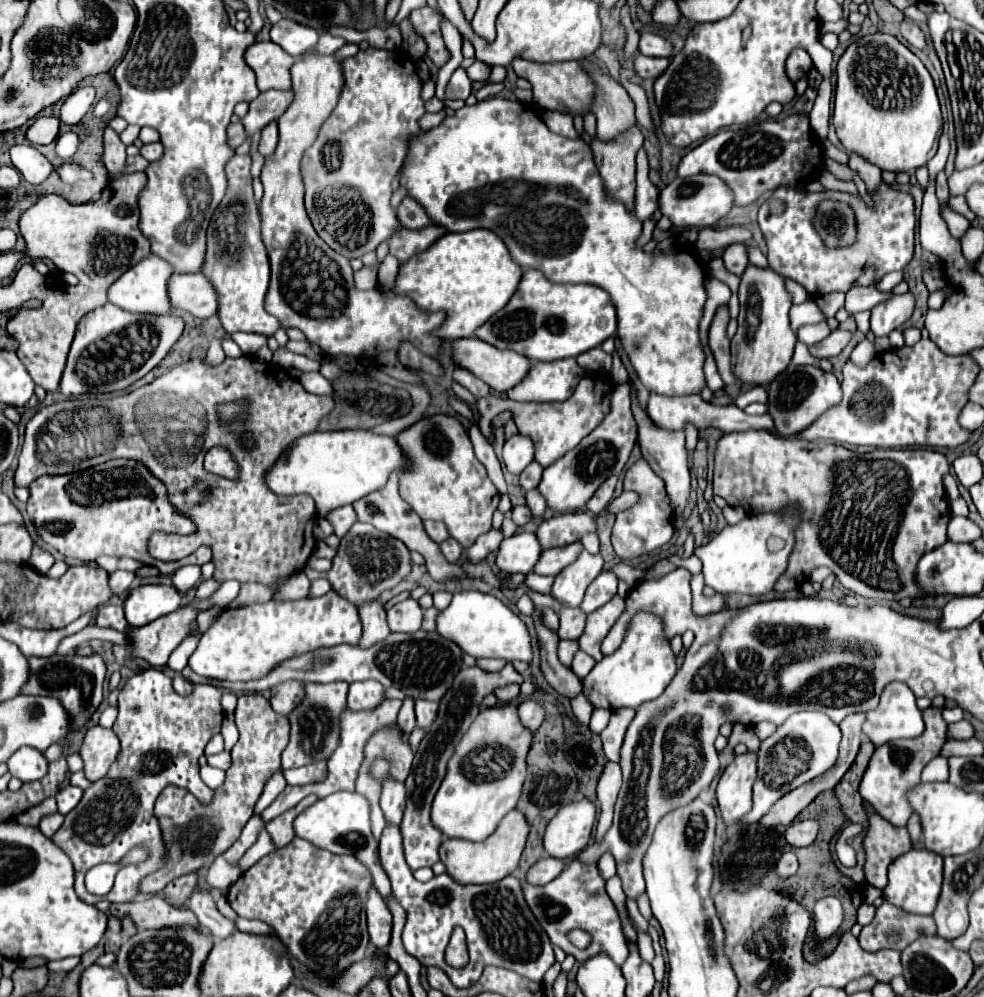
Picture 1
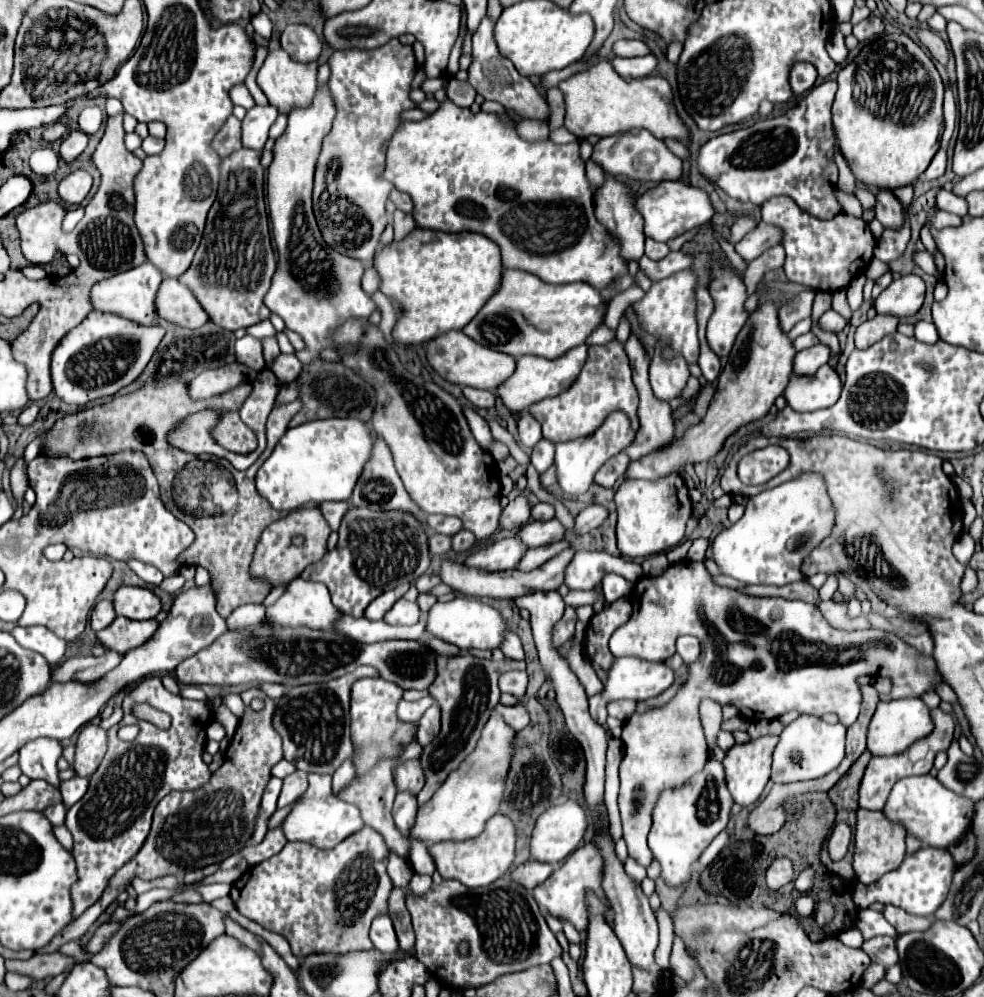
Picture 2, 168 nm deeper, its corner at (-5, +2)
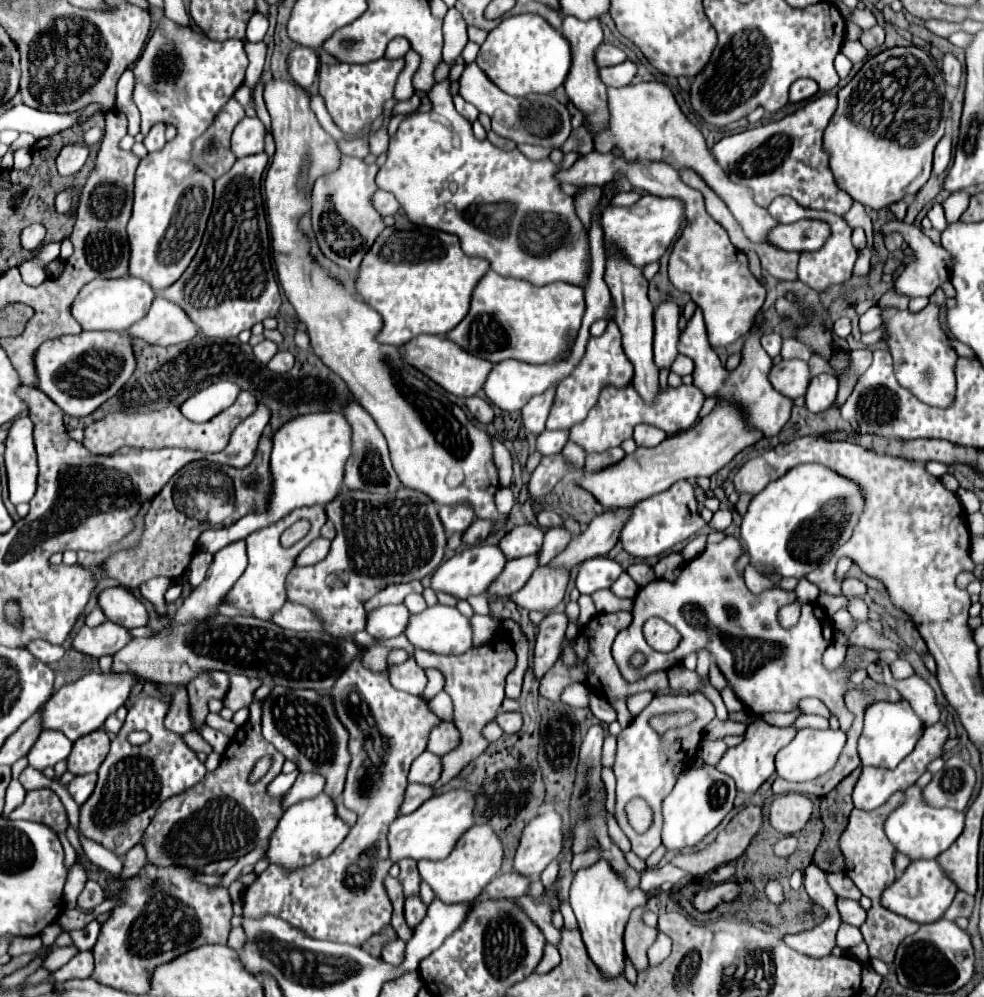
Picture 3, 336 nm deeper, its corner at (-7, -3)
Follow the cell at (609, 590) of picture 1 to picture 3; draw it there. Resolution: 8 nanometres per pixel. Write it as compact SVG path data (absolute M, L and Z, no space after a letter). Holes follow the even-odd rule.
M624 572L624 574L612 584L610 590L612 590L618 598L634 598L636 592L638 592L638 586L636 586L636 582Z

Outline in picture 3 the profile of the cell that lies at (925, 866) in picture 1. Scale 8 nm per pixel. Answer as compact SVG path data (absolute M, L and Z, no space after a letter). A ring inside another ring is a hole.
M914 860L900 878L896 878L890 886L886 886L880 902L884 908L908 920L914 920L918 924L928 924L942 918L946 908L952 904L956 892L958 892L956 884L946 876L946 872L940 868L936 860Z

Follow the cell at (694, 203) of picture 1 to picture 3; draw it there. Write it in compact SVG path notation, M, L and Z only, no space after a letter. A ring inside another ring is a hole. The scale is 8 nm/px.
M642 194L642 198L632 208L608 206L602 214L602 228L606 242L616 242L618 248L636 266L646 266L658 260L678 238L682 224L686 222L686 204L680 198L656 198L652 194Z

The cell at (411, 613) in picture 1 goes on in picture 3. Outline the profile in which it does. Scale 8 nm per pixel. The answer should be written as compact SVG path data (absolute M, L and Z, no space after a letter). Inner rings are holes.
M404 604L398 606L382 606L380 610L374 610L368 614L366 632L374 638L394 638L398 634L404 634L410 620L410 610Z

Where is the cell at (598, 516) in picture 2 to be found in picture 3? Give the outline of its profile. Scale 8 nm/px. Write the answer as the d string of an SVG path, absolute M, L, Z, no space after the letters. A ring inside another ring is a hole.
M550 528L550 530L546 530L546 534L544 534L544 546L538 552L540 564L542 566L548 564L556 554L560 554L568 546L568 542L572 538L574 538L572 532L568 532L566 528Z

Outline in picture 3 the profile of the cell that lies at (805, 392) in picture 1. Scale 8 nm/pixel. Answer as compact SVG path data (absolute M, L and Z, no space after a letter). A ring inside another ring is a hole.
M818 374L812 378L808 392L806 392L806 408L810 412L824 412L828 410L834 400L836 400L836 392L838 392L838 378L832 374Z

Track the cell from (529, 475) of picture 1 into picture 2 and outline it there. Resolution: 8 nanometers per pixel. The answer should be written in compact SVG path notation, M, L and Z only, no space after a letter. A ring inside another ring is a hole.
M546 439L538 441L538 445L534 445L534 449L532 449L530 461L538 473L544 473L554 463L554 443L546 441Z

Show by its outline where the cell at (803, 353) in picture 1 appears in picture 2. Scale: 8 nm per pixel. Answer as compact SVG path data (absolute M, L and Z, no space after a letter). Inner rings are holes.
M804 333L804 335L800 335L800 337L794 339L794 349L802 351L802 349L808 349L808 347L812 347L816 343L818 343L818 337L814 333Z

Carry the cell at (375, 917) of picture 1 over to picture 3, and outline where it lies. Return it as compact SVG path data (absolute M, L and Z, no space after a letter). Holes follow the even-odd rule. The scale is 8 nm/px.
M400 938L386 942L386 944L382 946L382 958L384 958L386 962L392 962L392 964L396 966L396 962L400 962L400 958L404 958L404 946L406 946L406 944L404 944Z

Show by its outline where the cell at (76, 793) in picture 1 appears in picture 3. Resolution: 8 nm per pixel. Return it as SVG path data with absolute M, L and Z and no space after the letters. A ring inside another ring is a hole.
M96 772L84 774L84 776L76 776L66 788L68 788L70 796L76 800L76 804L80 806L80 804L84 804L88 800L88 796L94 790L94 786L96 786Z

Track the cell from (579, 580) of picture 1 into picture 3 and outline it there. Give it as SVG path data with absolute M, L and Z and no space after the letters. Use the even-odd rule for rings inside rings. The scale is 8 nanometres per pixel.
M596 556L580 564L578 576L576 576L576 588L580 594L592 594L602 588L610 588L612 582L624 572L624 568L606 558L606 556Z

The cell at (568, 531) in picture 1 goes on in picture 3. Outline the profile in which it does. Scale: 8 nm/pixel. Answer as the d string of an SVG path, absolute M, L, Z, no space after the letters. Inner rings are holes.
M516 526L514 530L510 530L502 540L500 540L500 548L504 550L504 554L508 554L508 558L520 558L520 556L528 556L528 554L538 554L544 542L544 530L538 526Z

